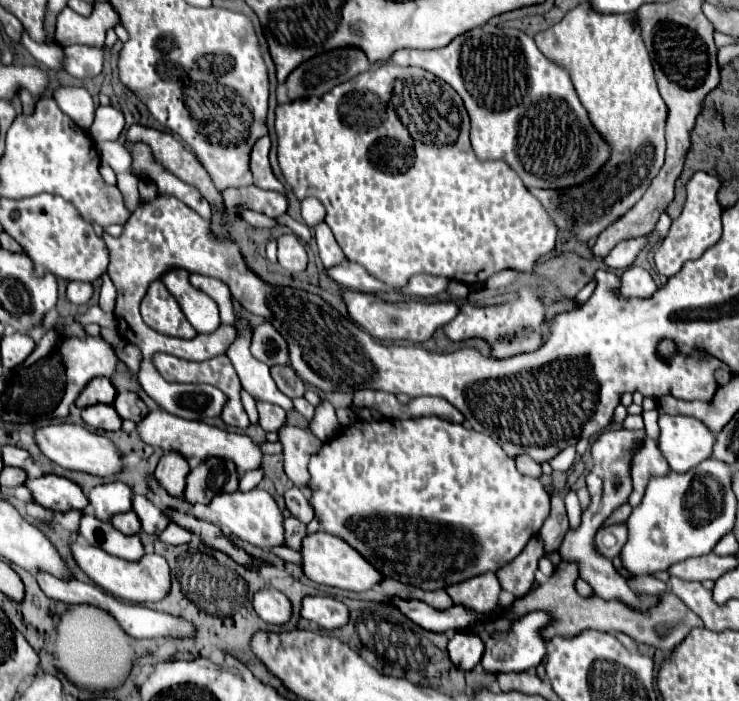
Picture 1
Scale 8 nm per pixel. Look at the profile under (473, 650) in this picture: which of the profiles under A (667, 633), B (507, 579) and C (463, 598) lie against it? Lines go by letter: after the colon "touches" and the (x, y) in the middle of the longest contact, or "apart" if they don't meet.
A: touches (476, 634)
B: apart
C: apart

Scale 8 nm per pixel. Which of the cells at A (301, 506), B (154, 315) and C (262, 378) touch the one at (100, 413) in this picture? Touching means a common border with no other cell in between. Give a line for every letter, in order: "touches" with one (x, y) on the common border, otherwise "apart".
A: apart
B: apart
C: apart

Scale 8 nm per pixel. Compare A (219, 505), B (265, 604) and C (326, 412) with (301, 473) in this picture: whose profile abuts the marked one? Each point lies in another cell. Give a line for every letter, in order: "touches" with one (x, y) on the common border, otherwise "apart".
A: apart
B: apart
C: touches (315, 435)

